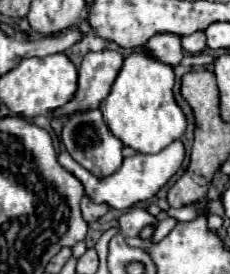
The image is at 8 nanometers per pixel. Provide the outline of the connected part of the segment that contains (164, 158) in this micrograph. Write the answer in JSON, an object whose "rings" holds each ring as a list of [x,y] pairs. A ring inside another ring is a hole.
{"rings":[[[177,139],[177,141],[173,141],[171,145],[167,145],[163,151],[159,151],[155,155],[135,153],[133,157],[125,157],[119,171],[115,171],[113,175],[107,175],[107,179],[99,179],[99,177],[91,175],[91,171],[87,171],[85,167],[79,167],[79,163],[75,163],[75,159],[71,159],[71,155],[67,155],[67,151],[59,153],[59,163],[83,183],[85,195],[95,203],[109,205],[111,209],[129,209],[135,203],[153,199],[157,195],[157,191],[179,171],[183,159],[185,159],[185,147]]]}

